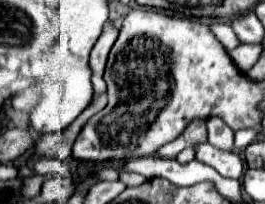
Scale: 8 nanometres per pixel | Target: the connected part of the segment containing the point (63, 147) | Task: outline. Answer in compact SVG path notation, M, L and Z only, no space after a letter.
M100 94L72 124L68 124L68 128L64 128L64 132L58 134L44 134L34 148L36 156L44 156L44 158L60 158L60 156L70 156L72 152L72 144L78 136L78 132L82 130L84 122L96 114L102 106L106 106L106 94Z

